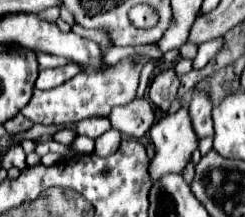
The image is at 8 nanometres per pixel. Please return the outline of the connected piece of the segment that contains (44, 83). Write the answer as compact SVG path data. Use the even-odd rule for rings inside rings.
M67 64L63 68L49 68L49 70L41 70L39 78L35 82L37 90L49 90L55 86L61 86L63 82L67 82L69 78L73 78L75 74L79 74L81 70L75 64Z

